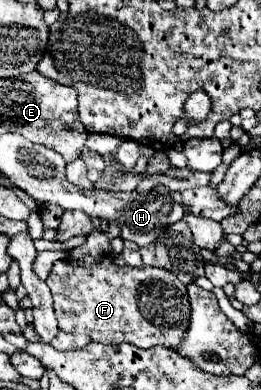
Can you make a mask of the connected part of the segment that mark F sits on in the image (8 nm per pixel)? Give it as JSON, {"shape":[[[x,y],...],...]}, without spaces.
{"shape":[[[90,255],[74,259],[71,256],[61,261],[55,261],[47,285],[53,295],[55,303],[55,315],[59,321],[59,329],[65,333],[85,333],[97,343],[133,343],[135,347],[149,349],[149,347],[171,347],[175,349],[181,339],[185,337],[185,329],[189,323],[189,301],[187,301],[187,289],[185,285],[167,269],[149,267],[149,269],[137,269],[137,267],[117,267],[113,258],[96,260]]]}

